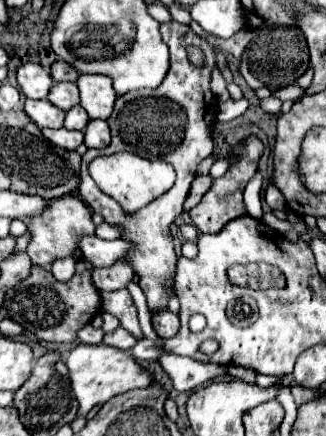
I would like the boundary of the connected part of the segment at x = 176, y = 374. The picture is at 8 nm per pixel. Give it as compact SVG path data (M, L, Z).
M165 348L161 352L159 364L169 374L173 388L177 392L189 392L189 390L201 386L203 382L207 382L215 376L223 376L227 372L227 366L201 362L201 360L193 360L193 358L183 358Z

